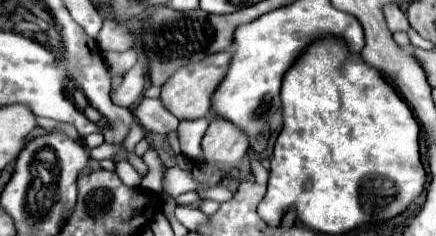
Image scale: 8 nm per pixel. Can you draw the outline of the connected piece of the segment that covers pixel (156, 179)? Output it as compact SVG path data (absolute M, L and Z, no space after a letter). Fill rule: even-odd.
M148 150L144 154L144 162L148 166L148 174L146 174L146 180L140 188L148 188L148 192L156 192L156 196L162 192L162 164L160 164L160 158L154 150Z

